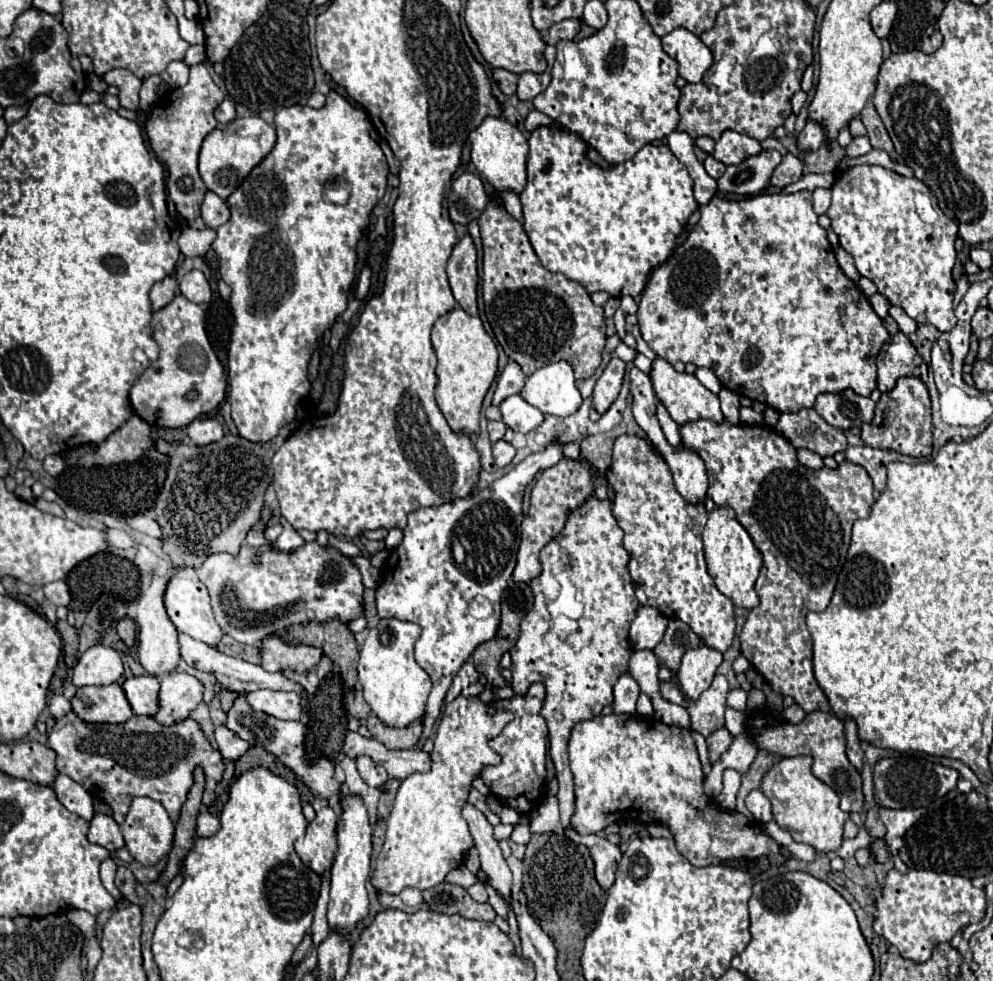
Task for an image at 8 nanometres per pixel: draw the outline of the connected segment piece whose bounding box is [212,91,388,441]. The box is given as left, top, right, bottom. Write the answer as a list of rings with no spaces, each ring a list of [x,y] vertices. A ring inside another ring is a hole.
[[[330,91],[332,95],[328,95],[328,101],[322,109],[310,109],[308,105],[294,105],[294,107],[284,107],[276,113],[274,119],[274,127],[278,133],[278,141],[276,147],[272,149],[272,153],[244,179],[244,183],[226,199],[232,217],[226,225],[218,227],[216,233],[216,241],[212,243],[212,249],[218,255],[220,261],[220,275],[222,281],[228,283],[232,287],[232,297],[230,297],[230,307],[234,313],[234,329],[232,329],[232,341],[230,341],[230,351],[228,351],[228,383],[230,383],[230,405],[232,405],[232,419],[236,423],[238,433],[248,439],[248,441],[270,441],[278,435],[278,431],[286,425],[290,425],[296,417],[296,405],[298,401],[308,393],[310,389],[310,381],[308,381],[308,361],[310,355],[318,345],[318,337],[336,321],[338,313],[344,313],[346,303],[348,303],[348,291],[352,287],[354,281],[354,271],[356,271],[356,243],[362,235],[362,231],[368,227],[370,211],[374,209],[374,205],[378,203],[378,199],[382,199],[384,191],[386,191],[386,177],[388,177],[388,165],[384,159],[382,149],[378,147],[378,143],[368,135],[370,119],[366,115],[366,111],[362,107],[354,107],[352,103],[348,103],[344,97],[340,97],[336,91]],[[332,179],[346,179],[350,183],[350,199],[346,205],[332,205],[326,203],[322,197],[322,189],[328,181]]]

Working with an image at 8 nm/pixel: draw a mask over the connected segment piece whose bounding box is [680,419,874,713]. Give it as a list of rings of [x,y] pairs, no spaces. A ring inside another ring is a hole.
[[[698,419],[680,425],[680,435],[682,445],[688,451],[698,453],[706,463],[706,473],[710,477],[708,497],[718,507],[732,507],[736,511],[738,521],[750,533],[764,559],[760,577],[756,581],[760,605],[750,611],[740,633],[742,655],[756,667],[756,671],[770,683],[776,693],[794,697],[804,713],[832,711],[824,691],[814,677],[812,637],[804,619],[808,611],[824,611],[828,607],[838,581],[838,573],[846,561],[852,525],[856,519],[866,519],[872,511],[874,489],[868,473],[848,461],[844,465],[838,465],[836,471],[828,467],[820,471],[808,471],[802,463],[798,463],[796,447],[768,425],[734,425],[728,419],[724,419],[722,423]]]

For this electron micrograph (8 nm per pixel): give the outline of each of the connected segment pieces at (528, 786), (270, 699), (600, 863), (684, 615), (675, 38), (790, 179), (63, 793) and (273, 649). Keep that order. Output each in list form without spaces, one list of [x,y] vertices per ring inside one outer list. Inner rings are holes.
[[[536,683],[528,689],[528,693],[524,697],[516,695],[510,701],[502,701],[502,699],[492,701],[494,707],[512,711],[514,721],[510,721],[504,727],[504,731],[496,739],[490,741],[490,747],[502,757],[502,763],[494,765],[494,767],[486,767],[482,771],[482,779],[496,797],[500,797],[506,805],[516,809],[520,815],[526,815],[532,809],[536,809],[540,805],[542,793],[544,793],[548,729],[546,729],[546,721],[540,717],[542,699],[544,699],[544,685]]]
[[[258,689],[258,691],[248,693],[248,703],[254,711],[264,711],[276,719],[300,721],[300,717],[302,717],[300,695],[294,691]]]
[[[566,831],[566,835],[576,841],[576,843],[584,843],[590,849],[590,855],[594,859],[596,865],[596,881],[600,883],[602,889],[610,889],[614,885],[614,877],[616,877],[616,869],[618,863],[622,859],[622,853],[618,849],[618,845],[610,843],[608,839],[600,837],[600,835],[578,835],[574,831]]]
[[[622,435],[614,443],[614,455],[612,455],[612,465],[606,473],[608,483],[614,487],[616,497],[614,497],[614,517],[618,525],[624,529],[624,547],[632,555],[628,569],[634,581],[642,583],[640,589],[636,589],[636,597],[640,605],[650,605],[662,611],[666,617],[676,617],[684,623],[688,623],[696,635],[704,639],[708,647],[718,649],[724,653],[732,641],[734,641],[734,605],[728,597],[724,597],[720,591],[716,591],[716,585],[708,573],[706,561],[704,561],[704,551],[702,551],[702,529],[706,525],[706,509],[704,505],[690,505],[686,503],[680,493],[674,487],[670,469],[666,461],[660,457],[660,453],[648,445],[646,439],[632,437],[632,435]]]
[[[674,29],[662,37],[662,49],[678,63],[678,73],[688,83],[700,83],[712,65],[712,51],[688,29]]]
[[[786,153],[784,159],[782,159],[782,163],[774,169],[774,175],[770,179],[770,185],[782,189],[782,187],[798,181],[802,177],[802,173],[804,173],[802,161],[798,157],[794,157],[792,153]]]
[[[58,773],[56,779],[54,779],[54,785],[52,785],[54,793],[58,795],[58,801],[72,813],[80,815],[82,819],[90,821],[92,815],[94,815],[94,809],[92,809],[92,797],[90,793],[78,785],[76,781],[72,781],[68,775],[62,775]]]
[[[276,635],[266,637],[262,641],[262,645],[264,645],[262,667],[270,673],[282,671],[282,669],[292,669],[296,673],[302,673],[302,671],[312,669],[322,657],[320,649],[306,647],[306,645],[290,647],[282,639],[278,639]]]

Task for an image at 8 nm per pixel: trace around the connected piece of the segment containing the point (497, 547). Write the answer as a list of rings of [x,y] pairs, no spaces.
[[[552,441],[544,451],[532,453],[522,463],[518,463],[510,473],[496,479],[488,489],[476,491],[468,499],[454,499],[438,507],[420,507],[408,515],[404,539],[396,547],[396,559],[392,559],[390,565],[390,581],[384,579],[376,589],[376,609],[378,617],[382,619],[394,617],[400,621],[412,621],[422,627],[422,635],[416,643],[416,661],[430,675],[432,691],[426,703],[424,733],[420,737],[418,747],[422,747],[430,737],[434,721],[440,715],[444,695],[458,669],[464,665],[464,661],[474,653],[474,649],[480,643],[494,639],[498,631],[502,591],[506,589],[508,579],[512,577],[512,571],[516,567],[524,487],[534,479],[536,473],[554,467],[564,457],[562,447],[564,443]]]

